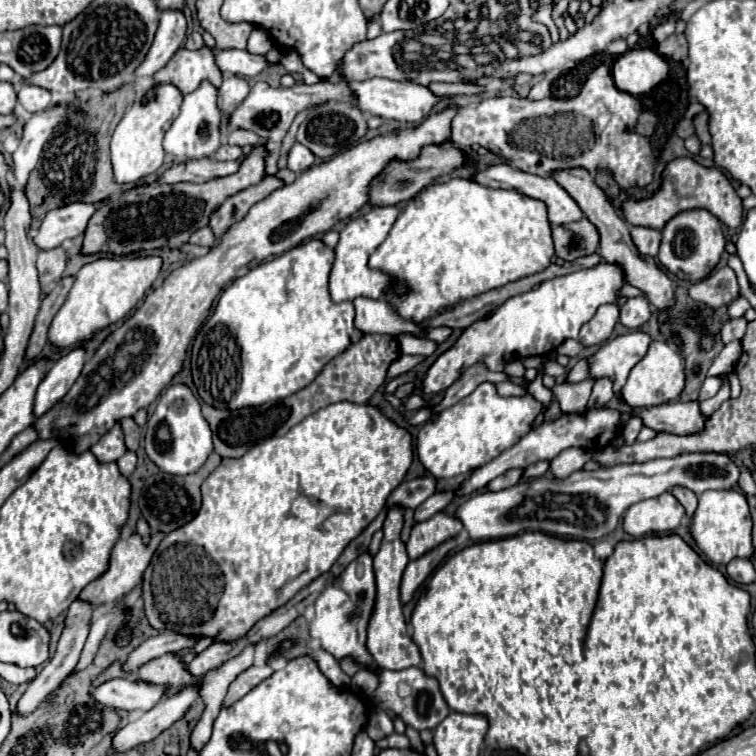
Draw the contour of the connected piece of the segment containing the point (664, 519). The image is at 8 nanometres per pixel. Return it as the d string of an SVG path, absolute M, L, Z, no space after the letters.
M663 492L657 498L641 500L627 508L623 518L623 530L633 538L643 538L649 534L669 534L685 516L683 506L671 496L671 492Z

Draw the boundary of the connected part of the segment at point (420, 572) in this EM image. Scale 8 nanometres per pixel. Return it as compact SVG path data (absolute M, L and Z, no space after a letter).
M447 540L447 542L439 544L435 550L427 552L425 556L421 556L421 558L417 558L417 560L413 560L413 562L407 564L407 568L403 572L403 578L401 578L401 588L399 588L403 604L407 604L413 598L415 590L425 582L425 578L439 566L439 562L453 548L455 548L455 540Z

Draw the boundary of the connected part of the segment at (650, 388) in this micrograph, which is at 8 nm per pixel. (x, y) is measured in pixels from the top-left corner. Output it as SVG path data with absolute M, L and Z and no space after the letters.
M663 340L651 342L647 354L633 366L629 372L627 384L623 386L623 398L633 408L647 408L647 406L659 406L665 402L675 400L685 386L685 362L679 350Z

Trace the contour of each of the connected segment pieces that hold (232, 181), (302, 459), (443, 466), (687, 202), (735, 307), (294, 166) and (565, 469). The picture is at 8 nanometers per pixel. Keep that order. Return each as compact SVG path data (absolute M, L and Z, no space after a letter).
M253 148L253 152L243 160L239 172L231 176L223 176L219 180L211 180L205 184L195 182L179 182L179 184L151 184L151 186L135 186L131 190L119 192L105 200L95 214L91 216L81 254L109 254L109 256L131 256L137 252L155 252L161 248L175 250L187 244L189 236L199 228L209 224L209 216L233 194L259 184L265 178L265 148Z
M337 402L329 404L315 414L307 416L303 422L299 422L295 428L291 428L285 436L273 436L271 440L265 440L263 444L257 444L251 448L245 456L223 460L221 466L203 482L203 506L195 520L191 524L185 524L183 528L177 528L171 534L165 534L159 542L149 568L145 570L143 578L143 598L145 598L145 614L147 620L163 622L163 628L173 632L187 632L187 636L213 636L215 640L235 640L235 636L243 636L247 628L251 628L259 618L271 614L275 608L283 606L289 598L293 598L303 586L319 578L323 572L327 572L335 560L341 556L345 546L357 538L383 510L389 494L403 482L409 466L413 460L413 438L405 428L399 428L393 420L383 416L383 412L377 406L371 404L355 404L355 402Z
M491 382L481 384L471 396L467 396L467 400L441 410L421 428L417 436L419 460L435 478L467 474L519 442L521 436L531 430L531 422L537 414L541 414L541 408L541 402L537 402L531 394L523 398L503 398L495 392Z
M677 158L671 164L667 164L663 172L663 186L653 198L641 200L641 202L635 202L635 200L625 202L625 220L633 226L661 230L673 216L677 216L683 210L693 210L693 208L709 210L731 230L739 228L743 222L741 198L737 196L729 178L719 168L715 166L705 168L691 158Z
M739 296L737 300L733 300L733 302L727 306L727 314L729 314L731 318L741 318L749 306L751 306L751 304L749 304L743 296Z
M295 142L291 152L289 152L289 158L287 158L287 168L299 174L299 172L307 170L313 164L315 164L315 154L309 148L305 148L303 144Z
M567 448L561 454L557 454L551 462L549 462L549 470L553 472L555 478L563 480L567 476L571 476L573 472L581 470L583 464L589 460L589 452L583 448Z

